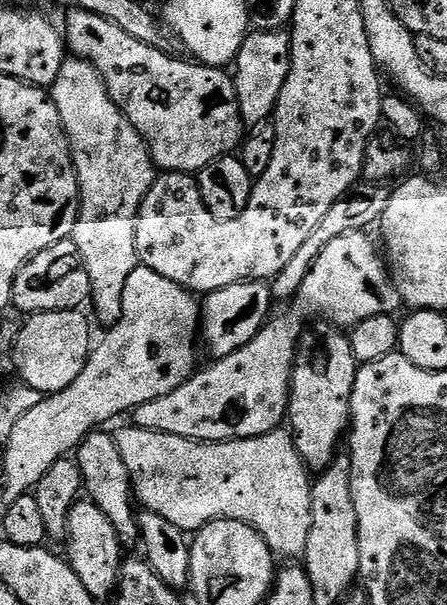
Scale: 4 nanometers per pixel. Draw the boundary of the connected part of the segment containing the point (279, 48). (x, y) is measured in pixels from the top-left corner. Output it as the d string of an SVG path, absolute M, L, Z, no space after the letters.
M249 31L248 37L244 39L244 45L238 50L234 61L238 110L245 125L251 126L263 120L271 121L273 119L278 94L282 94L282 86L286 86L286 78L290 74L291 57L292 37L287 31Z

